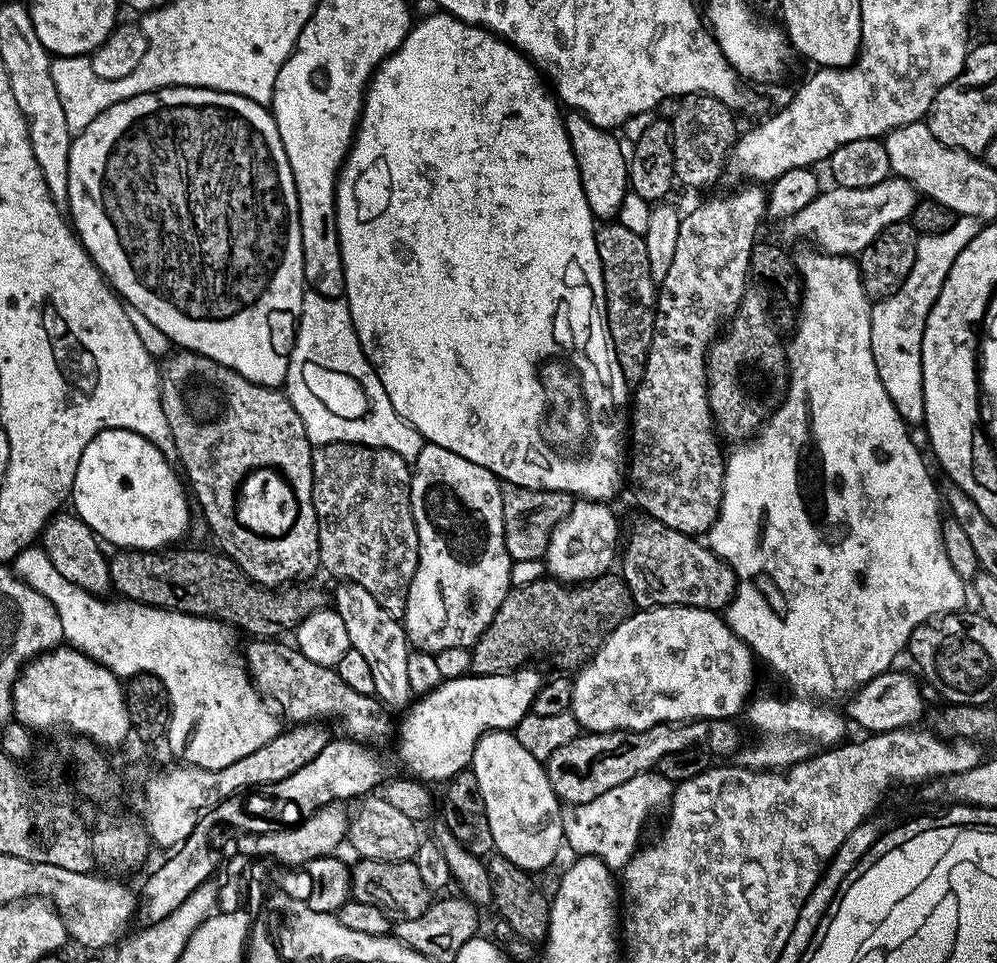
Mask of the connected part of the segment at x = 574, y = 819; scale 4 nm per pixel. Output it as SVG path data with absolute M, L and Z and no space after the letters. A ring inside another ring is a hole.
M653 770L635 775L627 782L622 782L619 786L614 786L611 790L606 790L599 797L594 798L593 803L582 803L566 806L561 809L562 828L564 841L567 847L572 848L575 855L598 857L608 868L614 872L621 871L628 864L630 858L639 849L640 832L646 818L654 811L665 811L672 804L672 796L675 792L675 785L672 781L659 772Z

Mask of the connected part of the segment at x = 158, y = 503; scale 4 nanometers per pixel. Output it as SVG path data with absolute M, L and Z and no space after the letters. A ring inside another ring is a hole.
M121 428L104 429L94 437L90 446L86 446L86 450L82 450L78 470L72 479L70 504L76 507L73 508L75 515L79 516L82 522L86 522L86 526L90 526L90 530L96 533L101 541L109 540L116 550L155 552L179 545L179 540L188 532L190 496L181 473L174 464L172 469L171 463L173 464L173 461L162 450L158 450L154 442L142 438L142 434L134 434Z

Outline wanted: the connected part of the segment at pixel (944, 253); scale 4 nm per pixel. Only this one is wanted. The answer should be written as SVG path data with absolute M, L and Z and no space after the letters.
M957 215L950 230L920 236L916 242L914 266L910 266L906 282L902 282L894 294L872 304L870 350L874 350L874 366L878 366L878 378L882 378L882 386L886 386L890 402L894 402L894 410L898 410L909 425L919 425L926 410L922 390L922 334L926 330L926 318L942 290L942 282L946 282L946 274L950 274L950 266L954 266L954 258L966 250L970 238L977 236L981 227L979 219Z

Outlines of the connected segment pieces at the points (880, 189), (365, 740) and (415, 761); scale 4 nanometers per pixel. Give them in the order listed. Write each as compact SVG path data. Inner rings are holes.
M890 174L882 182L875 183L870 187L842 187L832 186L832 189L825 189L816 196L814 202L805 209L790 216L781 225L782 236L786 240L815 240L816 245L827 255L851 255L858 256L864 252L865 247L870 244L881 233L886 226L896 224L898 221L908 220L913 210L919 203L920 196L914 185L898 175Z
M256 638L248 643L244 649L244 664L256 691L273 705L278 704L277 709L281 715L286 715L292 720L291 723L311 723L323 720L326 716L336 716L340 718L345 731L343 733L363 744L384 742L391 732L393 735L394 724L392 728L385 705L375 695L362 695L356 690L350 690L335 668L311 662L293 645L280 644L284 642Z
M525 666L523 668L516 669L513 672L507 672L506 675L475 675L475 674L465 674L456 678L449 678L441 681L438 687L433 688L428 693L425 693L417 702L417 700L407 709L406 718L402 722L402 726L398 728L398 736L400 732L400 756L404 760L405 766L413 773L413 777L416 777L419 781L433 784L432 782L447 782L455 775L460 773L460 771L467 769L473 758L474 746L480 740L480 738L487 731L511 731L519 724L525 715L531 711L532 702L535 699L537 692L539 692L541 686L544 684L544 678L532 669L532 666Z

